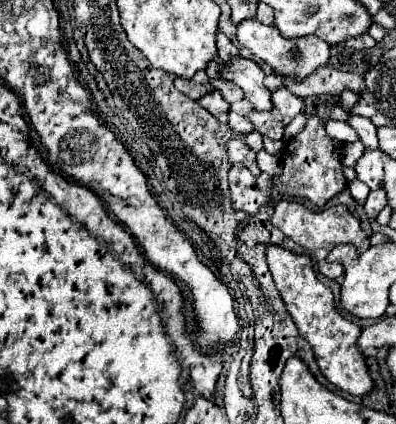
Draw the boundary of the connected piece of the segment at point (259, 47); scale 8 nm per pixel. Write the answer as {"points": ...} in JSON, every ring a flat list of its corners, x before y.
{"points":[[244,20,238,24,238,42,242,46,246,46,252,54,256,54,258,58,262,58,272,70,284,74,284,76,296,76,296,78,306,78,308,74,312,74,318,66,324,66,330,58,330,46,326,42,322,42,320,38,314,36,302,36,296,40,286,40,280,36,276,26,266,26,258,20]]}

